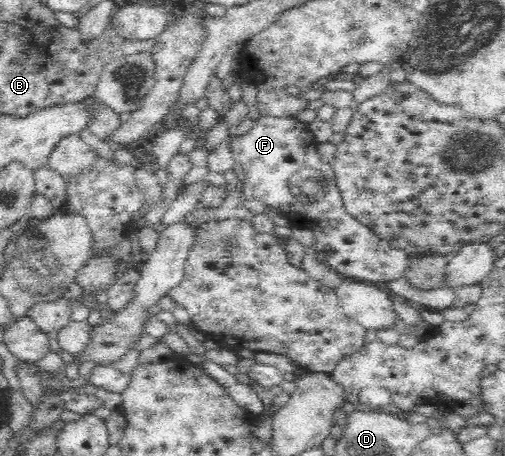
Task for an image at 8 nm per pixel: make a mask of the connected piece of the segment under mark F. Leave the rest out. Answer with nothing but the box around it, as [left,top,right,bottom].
[226,114,410,284]

